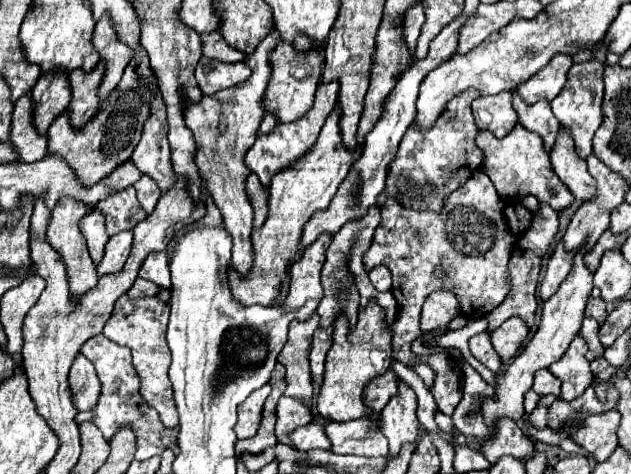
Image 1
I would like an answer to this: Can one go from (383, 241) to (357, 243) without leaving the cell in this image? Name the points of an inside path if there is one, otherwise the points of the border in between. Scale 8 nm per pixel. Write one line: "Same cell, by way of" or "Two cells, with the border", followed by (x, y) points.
Two cells, with the border (368, 272), (363, 264), (363, 256), (370, 248), (374, 231), (380, 224), (381, 206)

